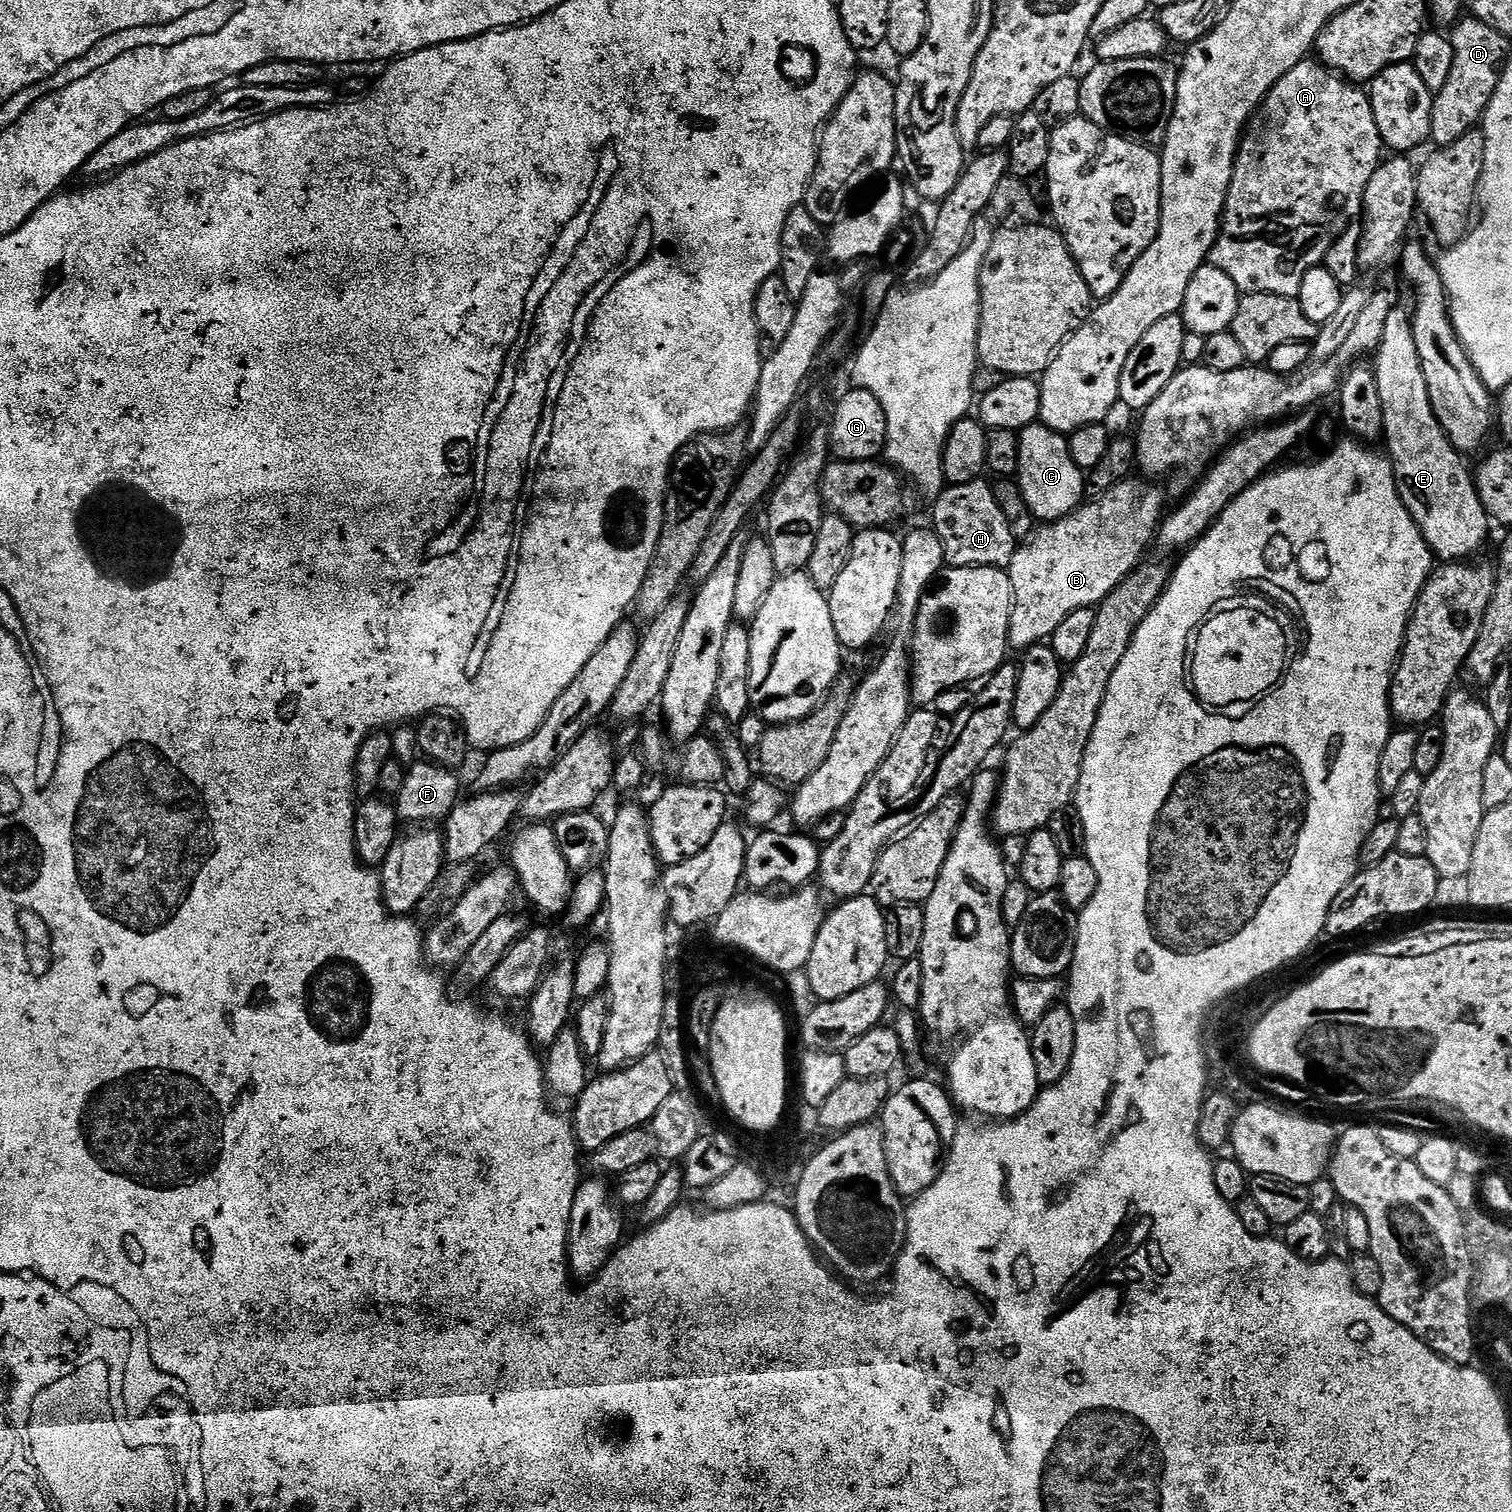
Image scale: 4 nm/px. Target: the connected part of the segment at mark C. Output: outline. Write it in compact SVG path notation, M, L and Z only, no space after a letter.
M1042 423L1031 424L1021 430L1018 446L1018 481L1024 504L1037 516L1037 521L1061 520L1081 504L1085 503L1086 472L1070 458L1068 436L1050 430Z

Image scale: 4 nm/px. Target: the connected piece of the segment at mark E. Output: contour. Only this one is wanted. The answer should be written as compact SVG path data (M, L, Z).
M1397 306L1390 310L1386 326L1382 329L1382 342L1374 353L1374 367L1378 394L1382 397L1382 422L1384 423L1383 443L1388 443L1386 455L1392 462L1392 473L1396 475L1398 494L1410 510L1410 518L1418 526L1422 538L1432 548L1433 557L1444 562L1464 562L1479 550L1488 536L1490 521L1478 498L1473 469L1468 468L1465 457L1450 442L1446 430L1430 406L1430 394L1426 390L1426 374L1422 374L1422 358L1418 358L1418 346L1414 342L1412 314L1407 307Z

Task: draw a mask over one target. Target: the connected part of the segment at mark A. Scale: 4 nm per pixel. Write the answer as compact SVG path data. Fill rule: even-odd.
M1306 58L1302 62L1298 62L1298 66L1294 66L1294 70L1287 72L1268 91L1268 97L1252 113L1252 119L1248 121L1246 131L1241 139L1240 149L1236 151L1236 165L1232 171L1232 181L1224 203L1220 235L1217 236L1216 245L1213 246L1212 253L1207 258L1207 263L1222 270L1222 274L1226 274L1226 278L1230 278L1241 293L1265 292L1279 296L1299 297L1302 278L1306 274L1306 270L1323 265L1326 250L1330 250L1330 246L1336 239L1349 231L1348 223L1355 216L1357 219L1363 213L1366 186L1370 182L1370 177L1374 175L1374 170L1380 165L1382 159L1380 151L1385 151L1386 145L1380 136L1378 122L1374 122L1371 95L1365 89L1363 92L1360 88L1363 87L1349 82L1333 68L1328 68L1325 64L1320 63L1319 59Z

